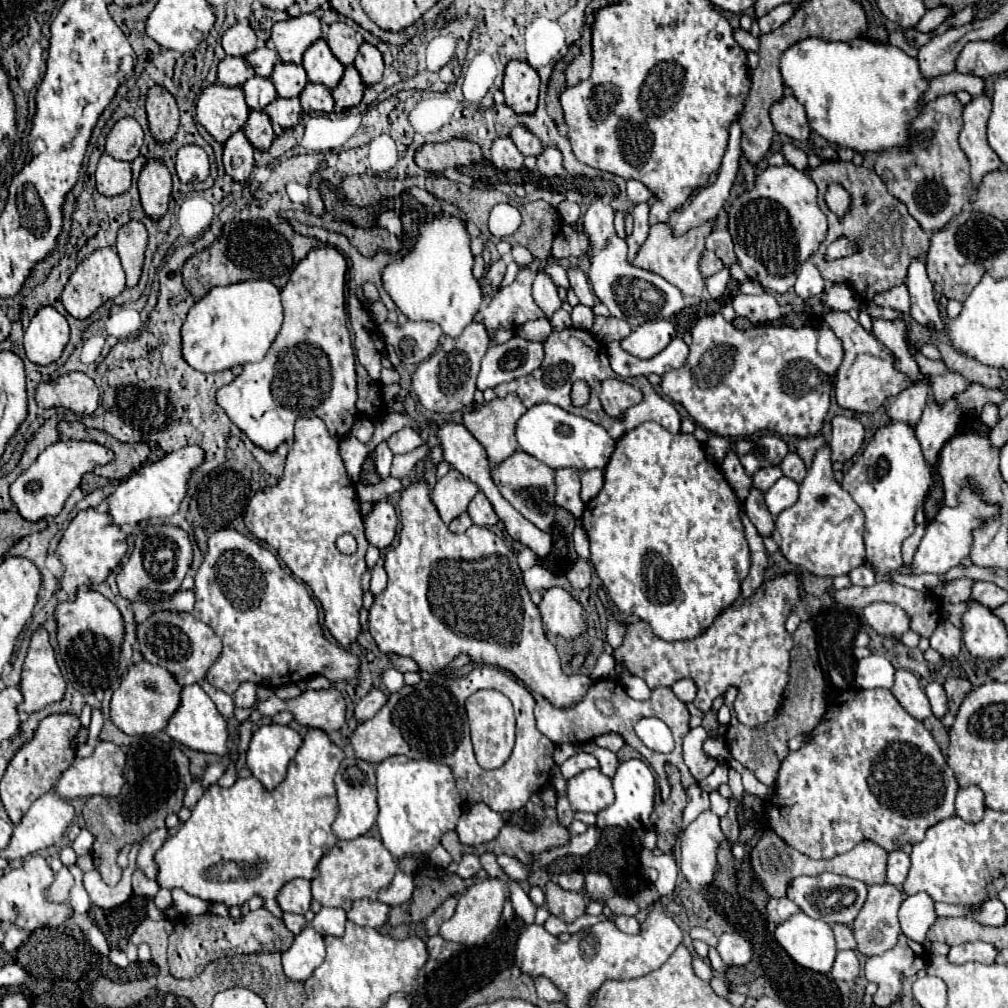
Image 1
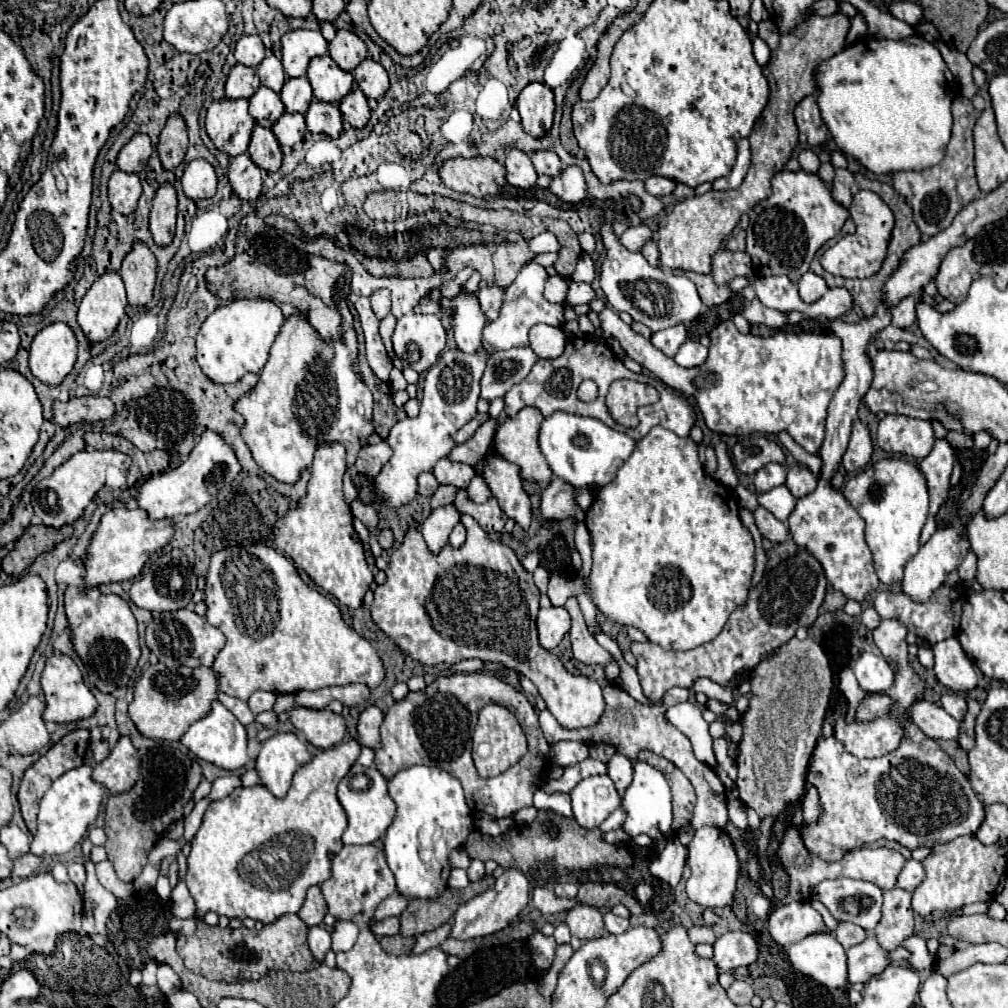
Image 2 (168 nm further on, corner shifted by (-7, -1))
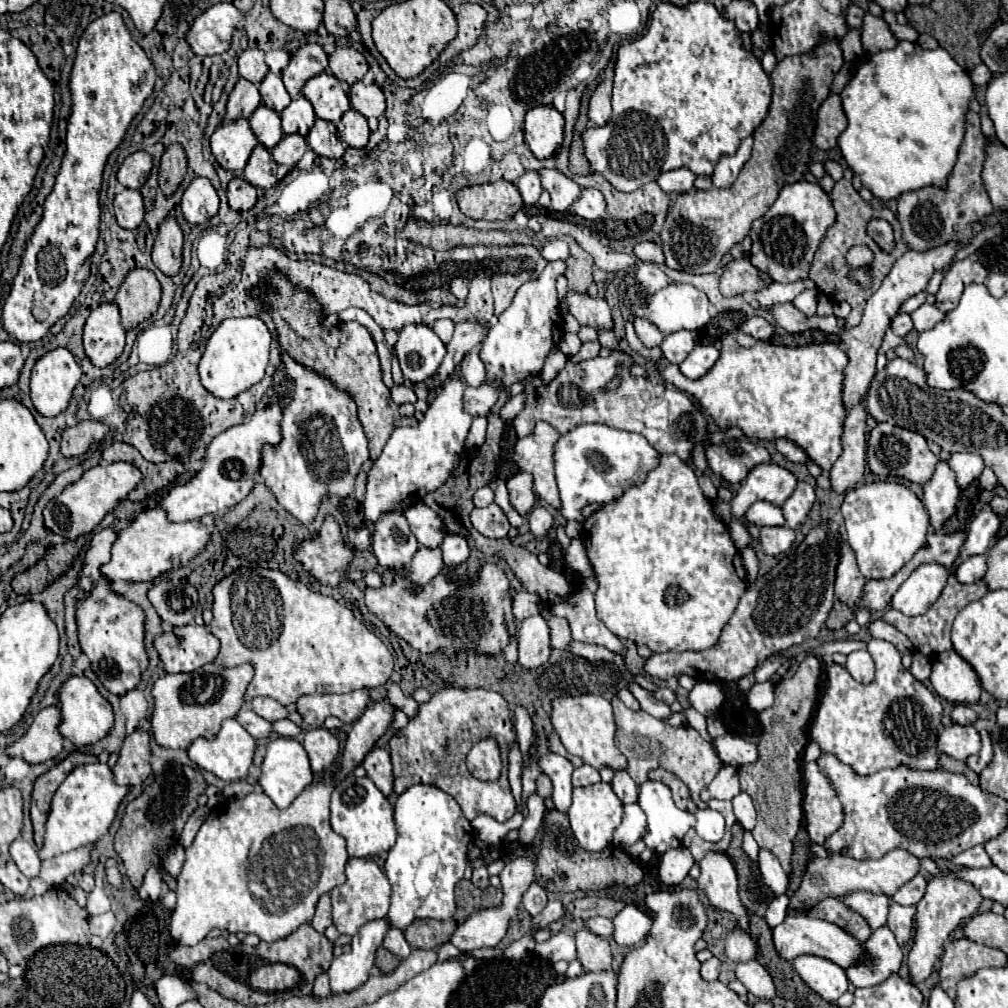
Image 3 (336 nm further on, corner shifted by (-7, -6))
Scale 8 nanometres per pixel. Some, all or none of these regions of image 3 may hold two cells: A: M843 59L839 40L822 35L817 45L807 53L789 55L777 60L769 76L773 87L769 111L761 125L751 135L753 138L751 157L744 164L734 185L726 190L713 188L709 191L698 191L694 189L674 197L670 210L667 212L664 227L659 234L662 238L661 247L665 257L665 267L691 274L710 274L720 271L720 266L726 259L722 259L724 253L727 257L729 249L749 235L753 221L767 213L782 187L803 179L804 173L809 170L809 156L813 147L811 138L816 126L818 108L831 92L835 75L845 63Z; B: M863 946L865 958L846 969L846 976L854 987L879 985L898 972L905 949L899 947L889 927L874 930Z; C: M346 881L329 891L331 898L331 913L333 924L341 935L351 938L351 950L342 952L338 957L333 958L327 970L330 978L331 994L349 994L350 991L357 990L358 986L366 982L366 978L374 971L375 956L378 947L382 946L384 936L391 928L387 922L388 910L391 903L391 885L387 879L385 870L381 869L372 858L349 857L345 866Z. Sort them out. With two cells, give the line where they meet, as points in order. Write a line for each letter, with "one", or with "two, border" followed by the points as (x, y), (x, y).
A: one
B: one
C: two, border (386, 918), (381, 917), (369, 920), (350, 937)

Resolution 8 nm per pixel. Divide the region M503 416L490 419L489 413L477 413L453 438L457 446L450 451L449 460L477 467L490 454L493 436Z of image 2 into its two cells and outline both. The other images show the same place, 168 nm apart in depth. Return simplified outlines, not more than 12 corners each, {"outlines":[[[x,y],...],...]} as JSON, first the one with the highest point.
{"outlines":[[[489,413],[476,416],[453,434],[457,444],[474,436],[478,427],[489,419]],[[503,416],[481,424],[468,442],[457,444],[449,460],[477,467],[490,454]]]}

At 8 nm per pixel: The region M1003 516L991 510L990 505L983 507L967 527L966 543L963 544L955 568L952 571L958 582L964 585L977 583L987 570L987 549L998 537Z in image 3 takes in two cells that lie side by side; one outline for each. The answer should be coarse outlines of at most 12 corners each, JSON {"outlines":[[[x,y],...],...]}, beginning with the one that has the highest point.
{"outlines":[[[983,507],[967,527],[955,566],[971,555],[987,554],[1003,516]],[[987,554],[971,555],[955,566],[964,585],[977,583],[987,570]]]}

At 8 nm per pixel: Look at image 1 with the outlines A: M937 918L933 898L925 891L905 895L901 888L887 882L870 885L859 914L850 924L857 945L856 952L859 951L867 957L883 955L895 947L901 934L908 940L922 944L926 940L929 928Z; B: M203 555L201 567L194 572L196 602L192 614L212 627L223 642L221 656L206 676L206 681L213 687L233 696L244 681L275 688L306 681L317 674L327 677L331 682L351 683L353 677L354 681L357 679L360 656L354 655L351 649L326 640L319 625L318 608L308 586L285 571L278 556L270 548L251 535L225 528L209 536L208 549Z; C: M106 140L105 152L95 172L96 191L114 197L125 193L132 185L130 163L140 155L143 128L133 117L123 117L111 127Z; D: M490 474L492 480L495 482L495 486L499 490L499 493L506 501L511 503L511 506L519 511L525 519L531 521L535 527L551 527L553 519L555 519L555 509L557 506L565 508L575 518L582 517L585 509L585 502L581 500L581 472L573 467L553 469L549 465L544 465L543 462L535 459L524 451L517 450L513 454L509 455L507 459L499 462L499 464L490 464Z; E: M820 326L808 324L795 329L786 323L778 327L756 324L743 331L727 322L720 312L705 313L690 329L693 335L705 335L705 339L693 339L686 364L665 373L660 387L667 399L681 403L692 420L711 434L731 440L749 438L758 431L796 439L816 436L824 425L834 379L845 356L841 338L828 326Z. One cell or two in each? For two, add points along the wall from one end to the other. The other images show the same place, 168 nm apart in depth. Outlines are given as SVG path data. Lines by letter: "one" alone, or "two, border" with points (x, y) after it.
A: two, border (905, 895), (897, 909), (897, 920), (901, 933)
B: one
C: two, border (105, 152), (121, 160), (126, 160), (129, 164)
D: two, border (556, 469), (554, 471), (554, 500), (557, 505)
E: one

